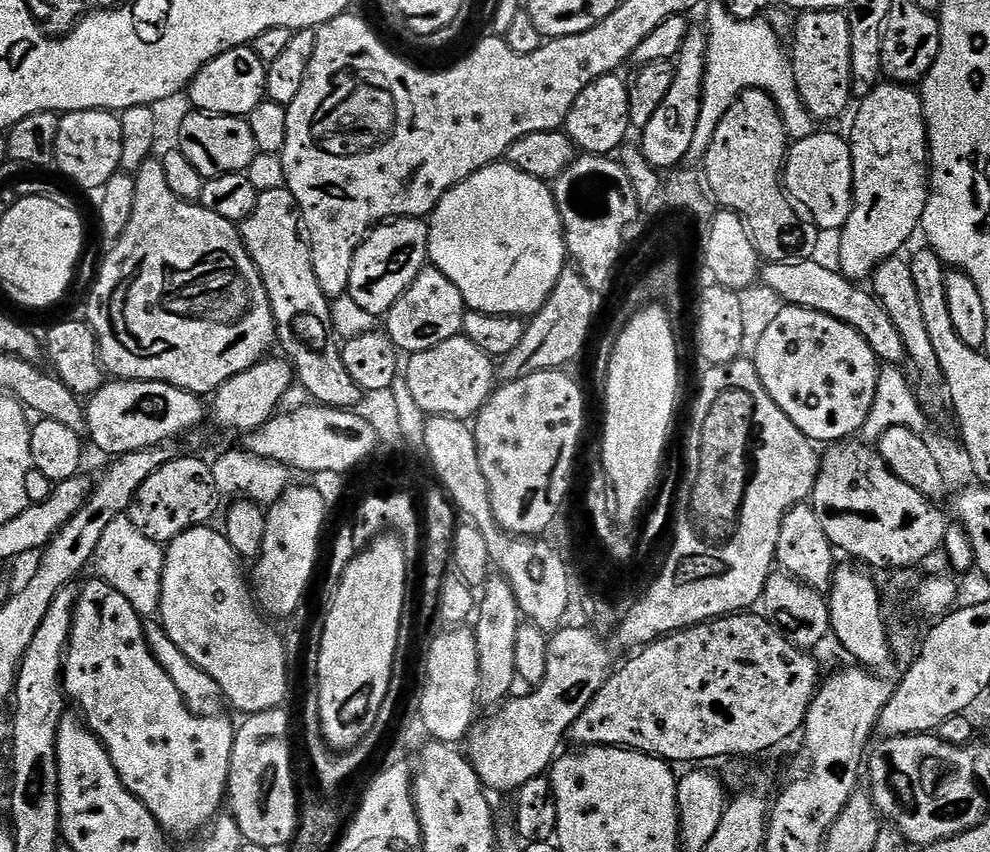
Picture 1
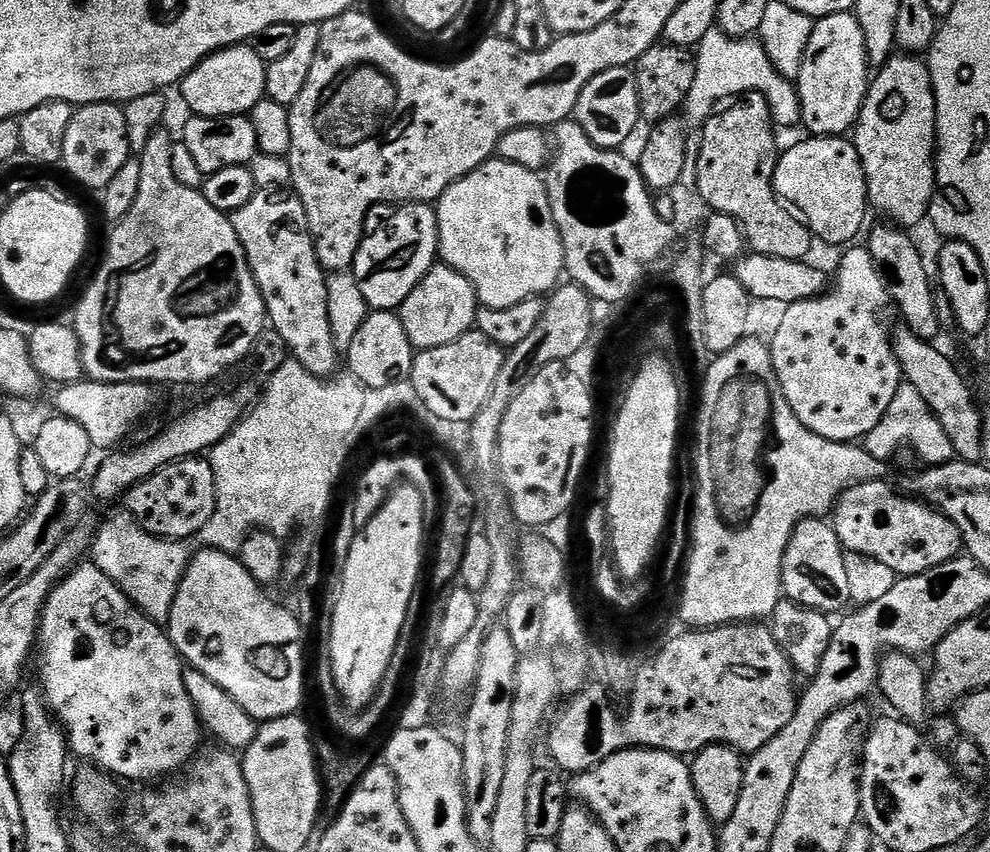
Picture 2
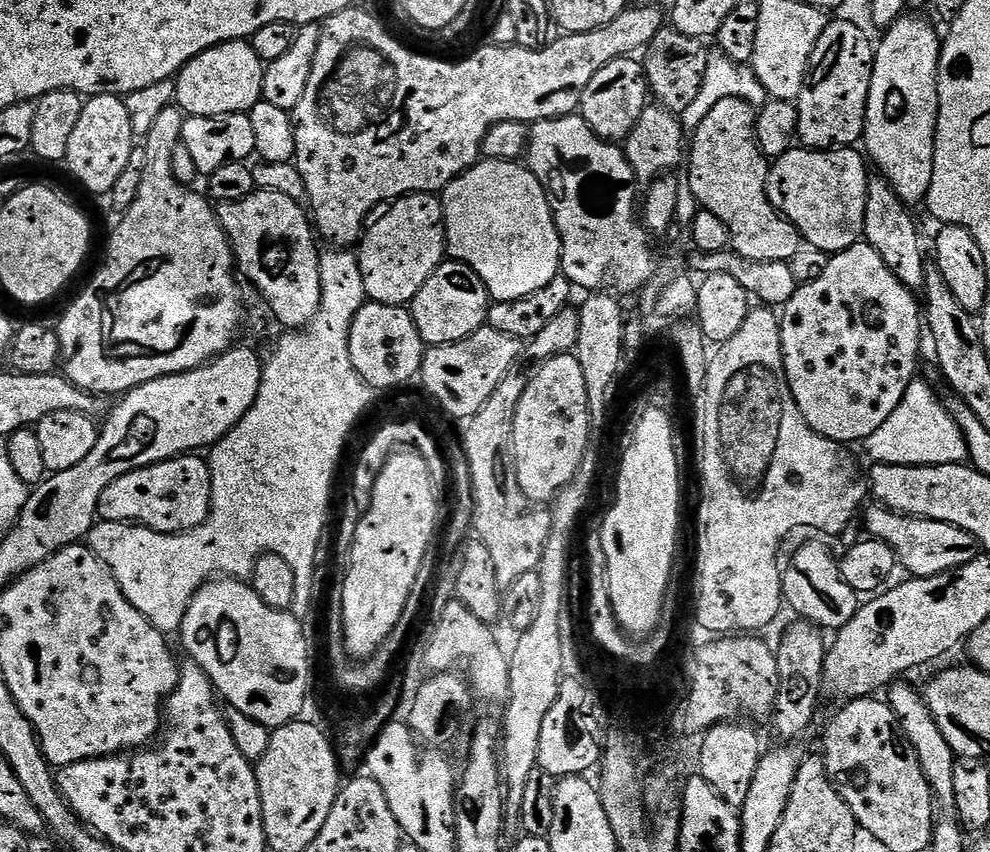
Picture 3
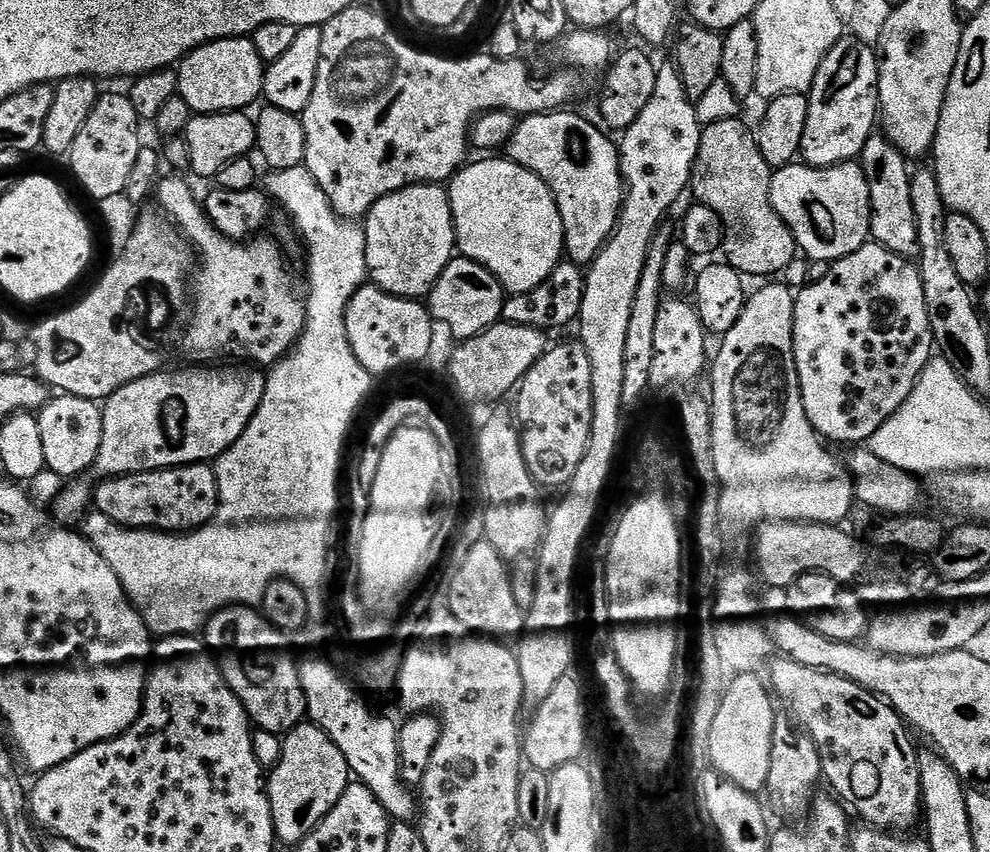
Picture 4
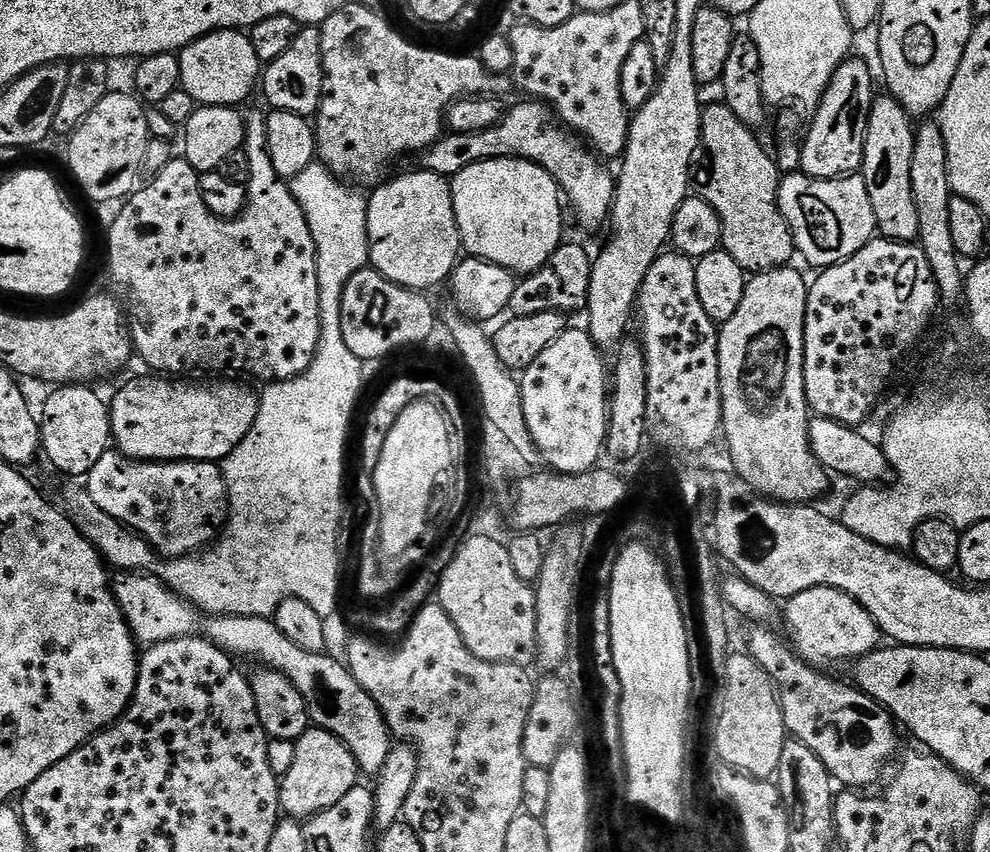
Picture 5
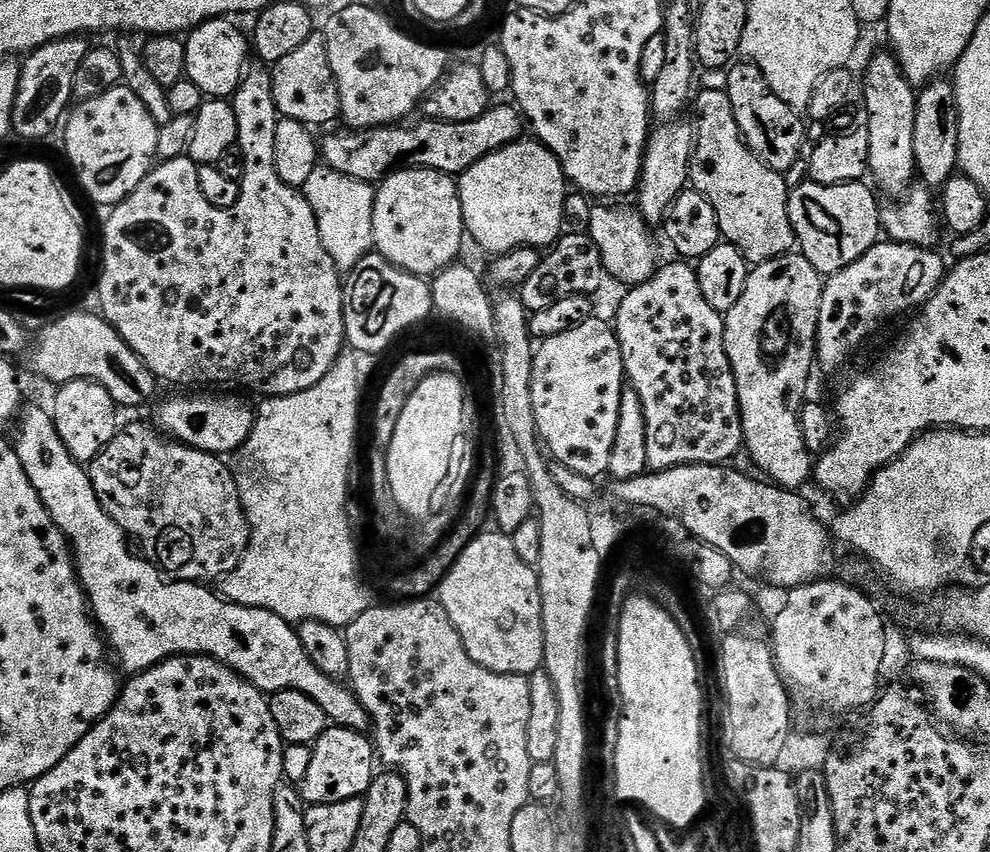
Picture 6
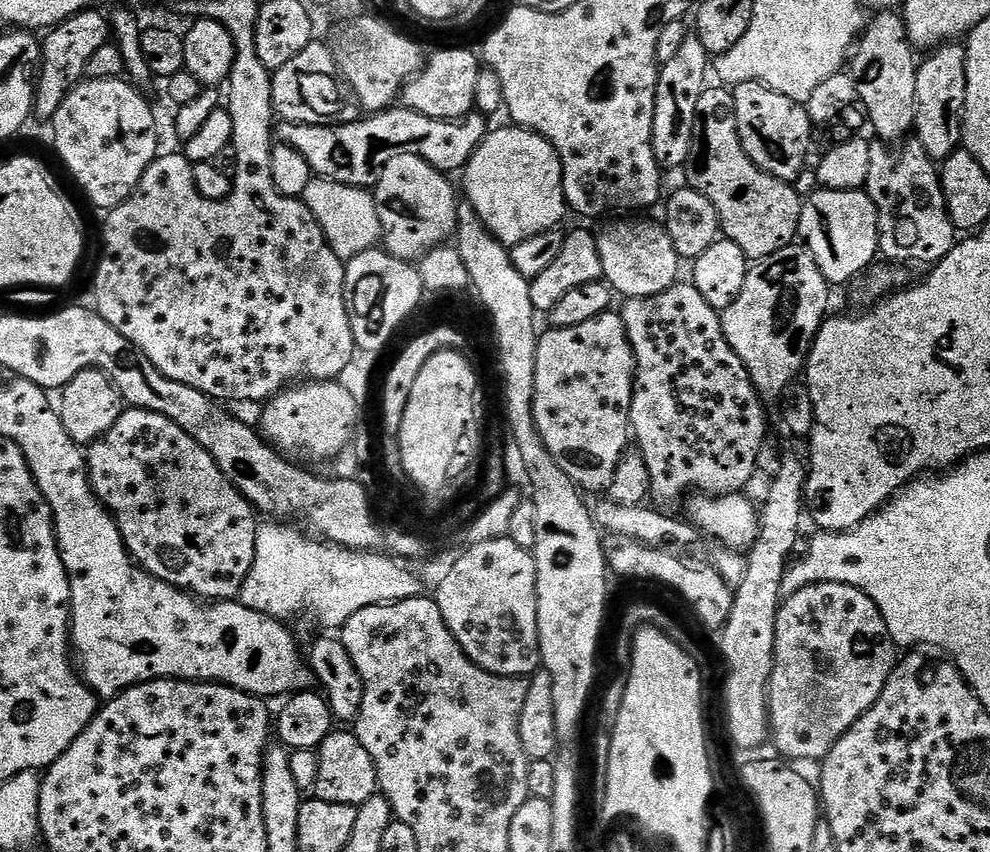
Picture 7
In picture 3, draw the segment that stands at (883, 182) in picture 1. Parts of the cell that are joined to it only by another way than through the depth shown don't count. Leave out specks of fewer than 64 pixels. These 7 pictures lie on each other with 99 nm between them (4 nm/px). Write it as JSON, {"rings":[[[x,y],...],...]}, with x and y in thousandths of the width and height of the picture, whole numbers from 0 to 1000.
{"rings":[[[914,16],[892,39],[893,42],[884,53],[885,70],[881,74],[881,95],[879,96],[879,110],[877,112],[877,123],[875,124],[875,138],[873,140],[873,158],[871,161],[871,174],[875,180],[876,187],[883,194],[890,208],[901,217],[913,238],[918,242],[924,242],[925,238],[936,236],[937,224],[939,223],[939,214],[943,209],[943,171],[945,170],[945,144],[947,143],[947,124],[949,116],[947,115],[947,77],[949,76],[949,54],[952,50],[951,39],[945,39],[945,33],[937,23],[932,23],[929,16]]]}

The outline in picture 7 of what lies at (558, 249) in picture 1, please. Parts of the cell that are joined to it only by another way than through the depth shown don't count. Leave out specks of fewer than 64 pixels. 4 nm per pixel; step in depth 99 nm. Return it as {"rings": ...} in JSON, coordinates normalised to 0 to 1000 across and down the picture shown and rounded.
{"rings":[[[512,148],[494,154],[489,165],[479,176],[472,195],[467,198],[472,238],[481,248],[481,255],[497,271],[499,279],[510,289],[516,289],[539,279],[548,272],[557,272],[572,250],[570,234],[570,205],[568,190],[556,167],[532,150]]]}

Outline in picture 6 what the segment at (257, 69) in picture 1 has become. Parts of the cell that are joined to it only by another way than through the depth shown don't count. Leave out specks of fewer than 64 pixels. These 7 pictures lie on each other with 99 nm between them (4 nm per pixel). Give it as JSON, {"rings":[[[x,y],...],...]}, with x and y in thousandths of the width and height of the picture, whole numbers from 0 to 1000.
{"rings":[[[230,21],[208,23],[189,39],[186,47],[188,82],[186,88],[207,115],[233,115],[240,106],[253,75],[253,47],[244,34]]]}

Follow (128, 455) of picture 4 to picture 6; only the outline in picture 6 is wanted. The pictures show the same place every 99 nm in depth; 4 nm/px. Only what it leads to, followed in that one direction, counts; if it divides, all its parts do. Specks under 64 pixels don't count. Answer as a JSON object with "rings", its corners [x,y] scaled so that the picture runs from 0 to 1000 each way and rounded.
{"rings":[[[174,465],[164,469],[157,475],[157,501],[165,511],[205,531],[227,533],[245,527],[259,494],[256,475],[238,465]]]}

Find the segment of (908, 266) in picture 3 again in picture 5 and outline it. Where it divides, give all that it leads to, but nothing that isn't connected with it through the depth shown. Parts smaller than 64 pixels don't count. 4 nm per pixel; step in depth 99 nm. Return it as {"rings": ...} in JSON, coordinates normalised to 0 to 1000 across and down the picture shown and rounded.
{"rings":[[[886,112],[877,135],[877,151],[873,158],[871,205],[883,242],[886,273],[895,282],[928,283],[927,245],[923,242],[923,223],[919,218],[919,189],[923,185],[922,137],[902,113]]]}

